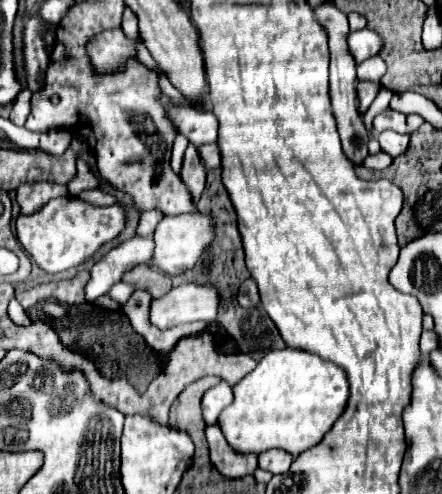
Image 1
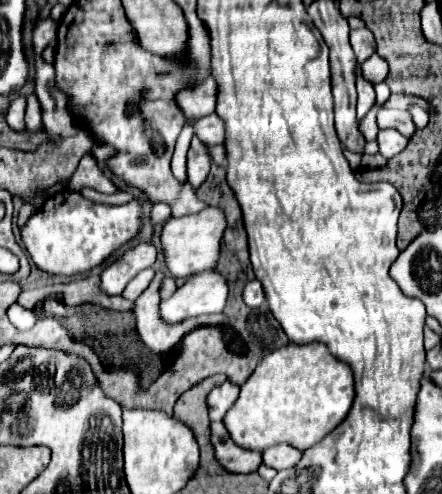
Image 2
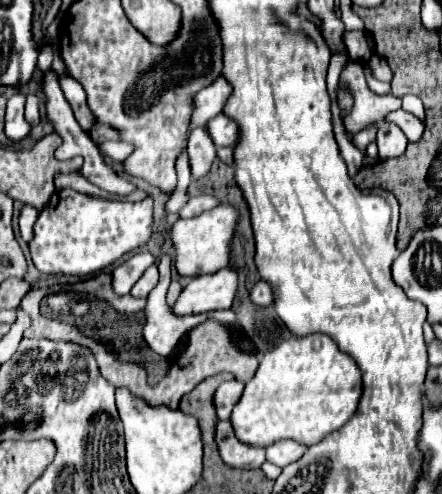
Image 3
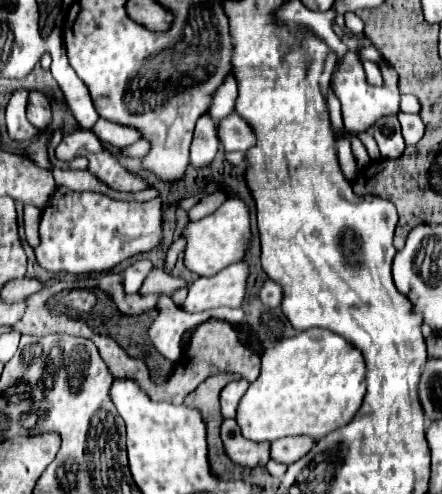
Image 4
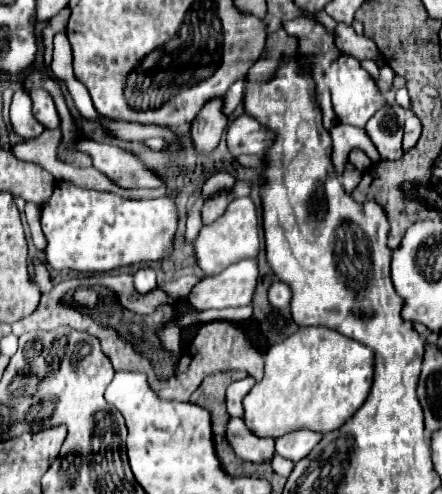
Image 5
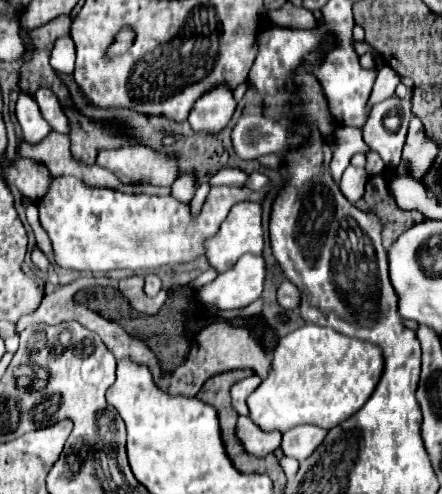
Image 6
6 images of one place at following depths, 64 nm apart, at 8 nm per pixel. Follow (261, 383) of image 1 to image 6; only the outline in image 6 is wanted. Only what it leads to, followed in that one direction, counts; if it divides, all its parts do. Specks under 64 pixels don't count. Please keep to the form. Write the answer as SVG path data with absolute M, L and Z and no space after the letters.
M306 324L284 336L272 354L268 378L248 396L250 420L262 432L288 432L300 424L334 428L358 412L382 372L382 350L332 328Z

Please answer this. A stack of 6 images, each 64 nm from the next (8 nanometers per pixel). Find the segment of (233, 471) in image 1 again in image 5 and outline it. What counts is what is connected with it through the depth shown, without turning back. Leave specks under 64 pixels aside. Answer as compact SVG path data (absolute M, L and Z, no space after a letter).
M230 418L228 420L228 430L226 430L226 440L232 446L234 454L240 460L262 464L268 462L274 456L274 440L268 438L258 438L244 428L244 422L240 418Z

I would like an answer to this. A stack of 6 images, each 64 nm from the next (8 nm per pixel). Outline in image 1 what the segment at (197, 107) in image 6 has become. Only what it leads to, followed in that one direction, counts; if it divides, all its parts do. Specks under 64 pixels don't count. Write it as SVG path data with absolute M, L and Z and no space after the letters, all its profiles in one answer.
M188 144L188 148L186 148L184 162L180 168L180 178L186 184L186 188L190 190L192 202L198 204L202 190L204 190L204 184L206 184L206 170L200 162L200 156L198 156L198 150L194 144Z

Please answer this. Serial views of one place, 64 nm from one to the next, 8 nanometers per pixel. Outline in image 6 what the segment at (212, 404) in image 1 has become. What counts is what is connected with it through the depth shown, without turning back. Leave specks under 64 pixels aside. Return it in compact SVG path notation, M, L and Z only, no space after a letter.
M250 376L250 378L244 378L240 382L236 382L230 390L230 396L232 396L232 408L238 412L238 416L248 416L248 408L246 408L246 396L260 384L260 378L258 376Z

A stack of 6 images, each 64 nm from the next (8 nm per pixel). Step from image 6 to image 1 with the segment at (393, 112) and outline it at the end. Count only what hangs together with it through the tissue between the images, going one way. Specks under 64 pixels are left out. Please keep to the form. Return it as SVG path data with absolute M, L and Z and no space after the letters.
M382 132L380 136L378 136L378 142L380 142L380 148L384 150L384 152L388 152L390 156L400 156L402 152L406 152L406 148L408 148L408 140L410 140L410 136L408 134L396 134L396 132Z

